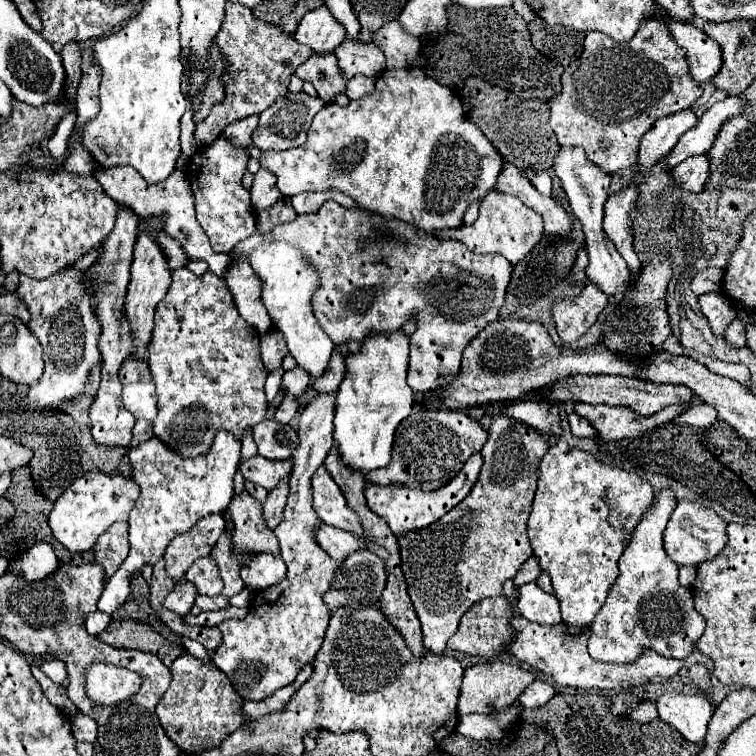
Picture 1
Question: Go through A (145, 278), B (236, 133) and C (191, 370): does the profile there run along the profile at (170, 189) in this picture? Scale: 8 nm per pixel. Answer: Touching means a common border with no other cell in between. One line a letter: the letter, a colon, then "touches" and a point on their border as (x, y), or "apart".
A: touches (156, 214)
B: apart
C: touches (216, 274)

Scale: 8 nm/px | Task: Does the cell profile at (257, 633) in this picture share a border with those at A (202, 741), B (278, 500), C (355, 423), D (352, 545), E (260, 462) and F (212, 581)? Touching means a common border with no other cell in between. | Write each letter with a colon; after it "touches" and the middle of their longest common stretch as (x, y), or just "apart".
A: touches (229, 681)
B: touches (285, 504)
C: touches (333, 419)
D: touches (323, 548)
E: touches (291, 469)
F: apart

